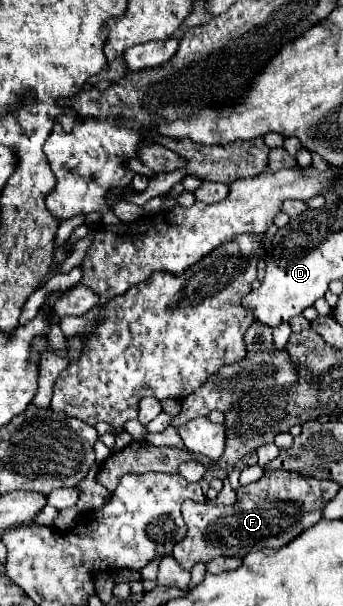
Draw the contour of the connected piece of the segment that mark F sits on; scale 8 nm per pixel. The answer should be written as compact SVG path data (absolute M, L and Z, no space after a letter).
M266 470L258 482L236 490L238 502L234 506L198 504L186 500L182 504L182 516L186 520L188 534L174 546L172 556L182 568L192 570L194 564L206 564L218 556L244 558L248 552L262 548L278 550L322 518L322 486L324 482L316 482L312 478L298 478L298 474L286 474L282 470Z

